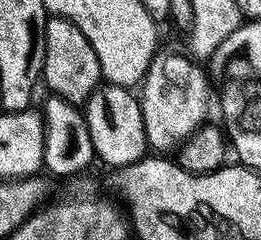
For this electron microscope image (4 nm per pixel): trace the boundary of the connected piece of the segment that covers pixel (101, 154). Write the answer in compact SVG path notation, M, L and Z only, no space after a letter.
M100 84L86 103L85 116L89 139L93 139L96 158L110 167L132 165L148 156L145 119L142 118L140 98L131 89L120 85Z

